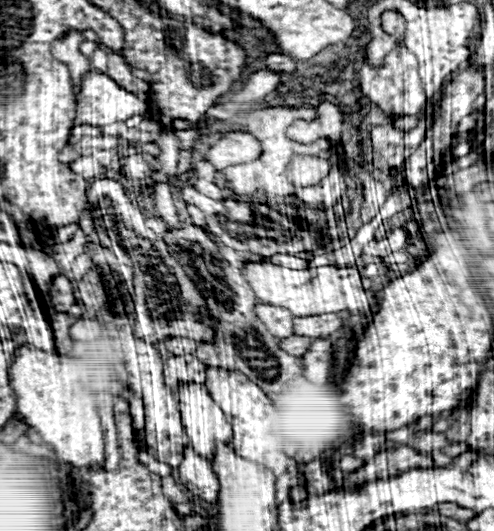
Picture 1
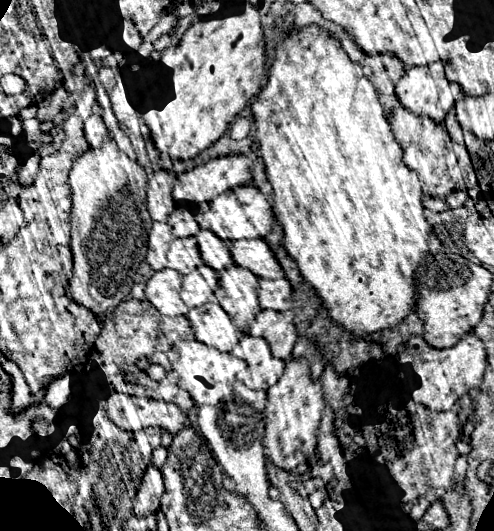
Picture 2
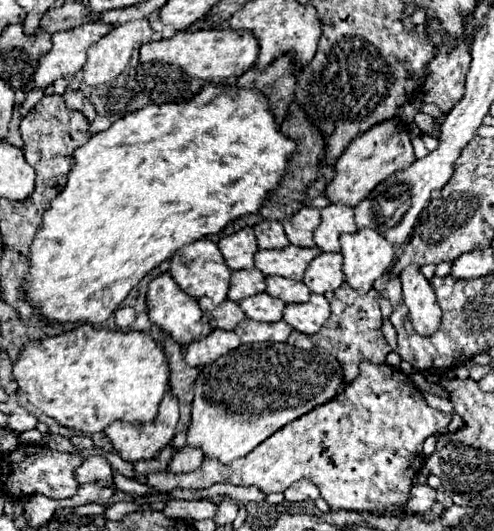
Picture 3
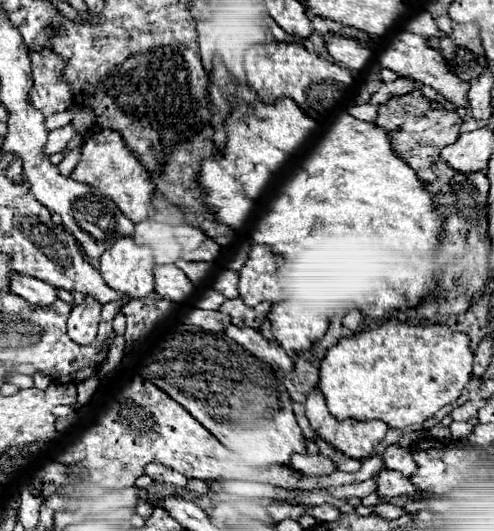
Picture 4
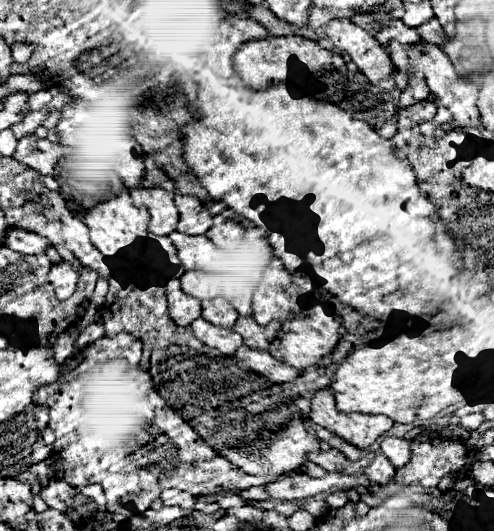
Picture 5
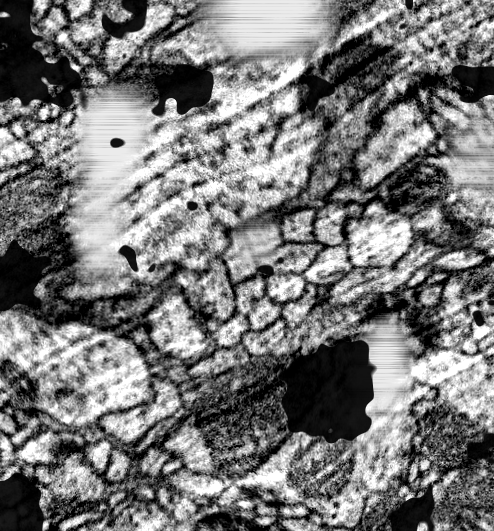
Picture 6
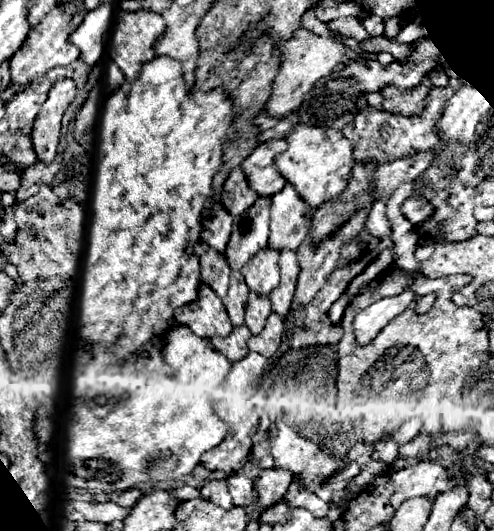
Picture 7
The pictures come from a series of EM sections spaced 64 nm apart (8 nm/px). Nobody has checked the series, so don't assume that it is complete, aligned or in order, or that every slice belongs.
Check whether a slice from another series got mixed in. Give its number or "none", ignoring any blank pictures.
1

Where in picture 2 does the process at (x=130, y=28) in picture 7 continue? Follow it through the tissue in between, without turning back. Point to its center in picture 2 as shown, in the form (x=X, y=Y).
(x=440, y=378)

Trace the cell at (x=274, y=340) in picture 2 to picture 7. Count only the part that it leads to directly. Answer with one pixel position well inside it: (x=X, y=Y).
(x=237, y=195)

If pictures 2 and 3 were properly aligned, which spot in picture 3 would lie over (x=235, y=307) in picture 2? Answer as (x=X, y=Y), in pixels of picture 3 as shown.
(x=295, y=263)

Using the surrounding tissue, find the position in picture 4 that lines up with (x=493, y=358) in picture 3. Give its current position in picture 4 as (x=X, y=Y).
(x=13, y=370)

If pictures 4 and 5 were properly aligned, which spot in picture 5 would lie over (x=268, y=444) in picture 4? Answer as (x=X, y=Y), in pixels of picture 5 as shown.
(x=277, y=448)

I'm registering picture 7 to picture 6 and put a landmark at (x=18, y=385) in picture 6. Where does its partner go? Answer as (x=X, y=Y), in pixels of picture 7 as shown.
(x=99, y=474)

